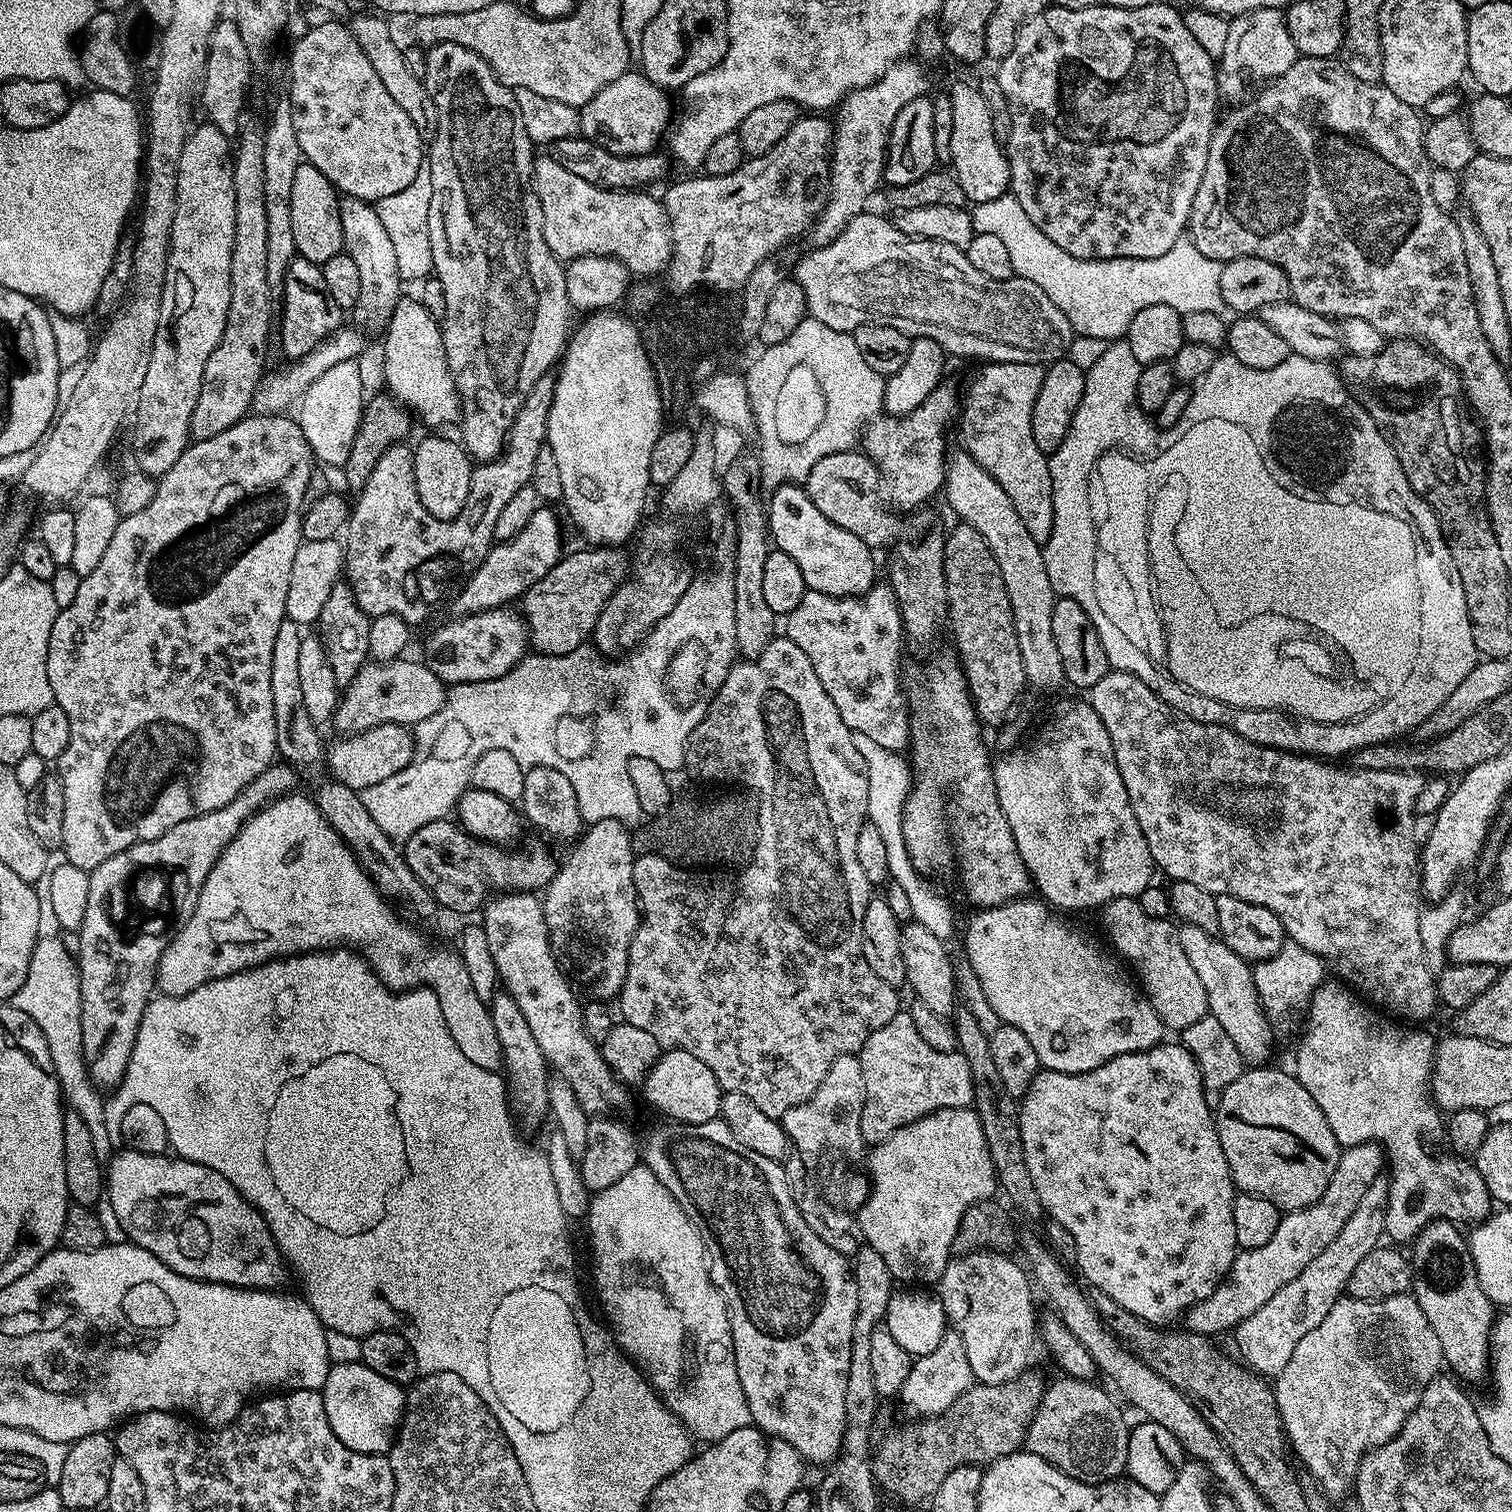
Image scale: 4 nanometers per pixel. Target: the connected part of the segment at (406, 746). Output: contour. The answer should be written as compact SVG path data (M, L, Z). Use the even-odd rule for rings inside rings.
M382 724L352 735L341 735L326 748L326 768L331 779L359 792L363 788L386 782L390 774L398 774L412 760L416 749L413 733L403 724Z

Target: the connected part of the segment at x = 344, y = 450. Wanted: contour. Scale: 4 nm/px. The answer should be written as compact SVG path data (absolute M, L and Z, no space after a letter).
M356 360L338 362L331 370L326 370L318 382L314 382L304 391L298 401L300 416L298 423L313 457L324 464L343 466L350 458L354 438L358 434L360 419L364 413L364 376L360 373Z

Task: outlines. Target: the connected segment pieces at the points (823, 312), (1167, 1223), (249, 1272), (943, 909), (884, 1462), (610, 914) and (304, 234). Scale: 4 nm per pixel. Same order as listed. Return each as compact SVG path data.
M872 210L859 212L848 223L846 230L842 230L842 234L838 234L838 238L834 238L834 242L830 242L821 248L813 247L811 251L806 256L801 255L799 257L794 268L794 271L796 271L794 279L797 284L802 286L802 294L806 294L807 315L811 319L822 322L822 326L830 326L830 330L851 334L858 326L866 326L867 324L894 326L894 330L902 330L902 334L907 336L913 338L925 336L934 342L938 342L938 346L942 346L949 357L977 356L980 362L995 362L997 364L1039 364L1047 366L1053 364L1055 360L1065 359L1067 350L1071 346L1074 333L1066 314L1062 314L1062 310L1058 310L1058 306L1054 306L1054 302L1050 302L1050 298L1046 298L1046 293L1038 286L1034 286L1034 282L1026 282L1021 276L1015 274L1008 280L986 278L986 274L981 274L979 270L974 270L974 266L970 266L970 258L965 249L955 248L937 240L919 240L916 236L902 234L902 230L898 230L889 217L887 220L884 216L875 216Z
M1161 1042L1154 1045L1153 1048L1147 1048L1141 1052L1127 1052L1118 1058L1110 1058L1110 1062L1106 1062L1102 1066L1098 1066L1089 1072L1079 1072L1078 1074L1066 1074L1065 1072L1050 1072L1041 1070L1034 1078L1034 1082L1030 1082L1030 1090L1026 1090L1026 1094L1019 1101L1020 1109L1020 1129L1022 1130L1022 1149L1025 1150L1025 1158L1027 1169L1034 1180L1034 1187L1041 1198L1041 1204L1045 1213L1051 1219L1062 1222L1062 1226L1066 1226L1066 1230L1070 1230L1070 1234L1074 1237L1074 1246L1076 1247L1075 1267L1080 1267L1079 1275L1089 1280L1097 1289L1095 1290L1101 1296L1109 1296L1114 1302L1118 1302L1118 1306L1126 1306L1126 1310L1130 1310L1130 1314L1134 1314L1138 1318L1142 1318L1147 1324L1157 1326L1172 1326L1176 1319L1181 1319L1182 1314L1187 1313L1188 1309L1193 1308L1198 1302L1202 1302L1206 1298L1210 1298L1210 1294L1214 1294L1214 1290L1224 1281L1224 1275L1230 1270L1230 1266L1234 1262L1237 1254L1236 1235L1234 1234L1234 1202L1236 1201L1238 1192L1232 1182L1230 1174L1230 1166L1226 1162L1226 1154L1222 1154L1222 1142L1218 1142L1218 1130L1216 1129L1216 1118L1213 1109L1209 1108L1206 1102L1206 1094L1202 1090L1202 1078L1198 1066L1194 1062L1194 1058L1188 1053L1183 1043L1168 1044L1169 1042Z
M133 1148L117 1151L106 1164L106 1204L112 1207L127 1239L144 1248L158 1262L186 1278L229 1284L235 1288L276 1290L284 1280L286 1264L264 1215L218 1170L175 1154L142 1154Z
M854 735L854 746L858 746L858 754L862 754L866 762L866 774L870 782L867 823L878 826L878 831L882 833L890 865L888 875L891 883L902 886L902 890L906 890L906 899L910 901L912 920L915 923L926 926L926 930L931 930L940 940L951 941L952 927L956 924L955 918L952 917L952 908L948 905L947 898L938 889L931 888L924 881L927 879L920 869L914 866L906 850L904 807L908 801L908 795L912 793L913 773L909 761L897 752L878 746L878 742L873 742L865 736Z
M1025 1374L1017 1380L1005 1384L973 1383L968 1391L963 1392L941 1416L929 1416L921 1419L913 1428L905 1432L888 1432L878 1440L878 1463L874 1468L876 1483L884 1488L896 1500L904 1504L920 1504L927 1501L942 1486L946 1474L963 1464L978 1464L987 1466L993 1460L1008 1456L1011 1452L1021 1451L1022 1445L1028 1439L1028 1427L1044 1397L1046 1380L1040 1376Z
M603 820L587 825L573 848L576 849L569 854L568 861L557 867L556 875L542 892L548 940L552 943L553 952L569 969L572 967L576 971L577 978L592 991L591 995L597 1000L608 1002L619 997L626 982L630 942L636 927L640 925L640 906L632 877L632 838L622 821Z
M301 162L294 173L294 187L290 194L290 214L294 225L294 246L297 256L310 262L323 265L330 258L344 252L344 235L342 234L342 218L340 202L342 196L335 186L312 164Z

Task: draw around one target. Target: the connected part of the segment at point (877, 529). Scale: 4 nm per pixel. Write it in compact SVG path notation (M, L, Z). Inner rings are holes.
M863 451L826 454L826 458L817 462L814 470L810 470L802 487L808 493L810 502L814 502L814 506L818 506L818 510L822 510L830 522L842 526L842 530L850 530L850 534L858 534L858 538L862 538L868 548L887 549L897 539L896 520L884 509L882 477L876 463Z

